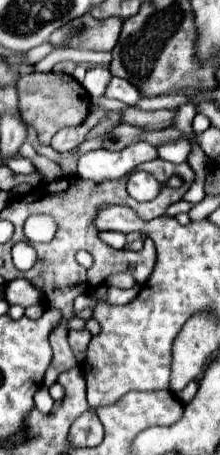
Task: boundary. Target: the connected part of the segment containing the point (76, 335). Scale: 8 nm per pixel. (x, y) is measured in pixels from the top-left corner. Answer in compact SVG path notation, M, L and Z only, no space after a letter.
M71 330L69 332L69 344L71 344L71 348L73 348L73 354L75 354L75 358L77 358L77 362L81 364L83 362L83 358L87 356L87 346L89 346L89 342L91 342L91 332L89 330Z

